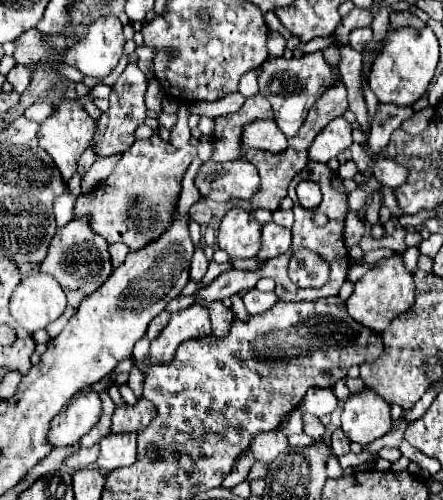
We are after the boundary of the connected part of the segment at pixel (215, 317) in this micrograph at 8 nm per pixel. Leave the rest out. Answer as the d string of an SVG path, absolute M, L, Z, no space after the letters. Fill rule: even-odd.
M222 301L203 302L203 305L209 310L209 317L212 324L212 334L217 336L227 336L231 322L234 320L232 310L225 308Z

